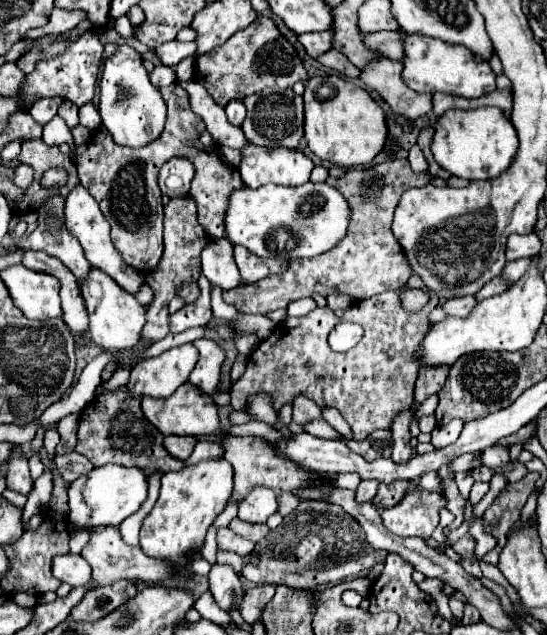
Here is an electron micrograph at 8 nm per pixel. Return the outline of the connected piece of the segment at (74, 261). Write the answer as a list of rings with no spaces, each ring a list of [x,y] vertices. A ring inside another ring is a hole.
[[[54,196],[42,208],[38,208],[38,228],[22,238],[22,248],[40,250],[70,268],[78,284],[86,280],[90,272],[90,262],[84,258],[82,246],[64,226],[64,198]]]

